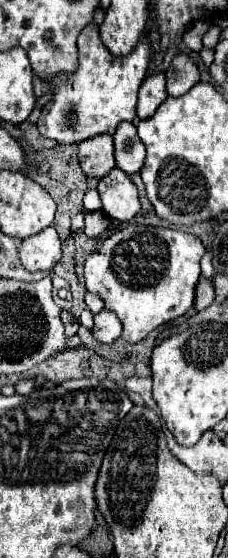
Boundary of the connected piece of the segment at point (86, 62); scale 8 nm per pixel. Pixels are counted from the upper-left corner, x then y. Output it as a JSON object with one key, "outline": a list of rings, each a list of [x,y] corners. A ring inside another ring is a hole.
{"outline":[[[89,23],[85,31],[77,39],[79,45],[79,69],[73,75],[57,75],[57,79],[51,85],[57,85],[55,97],[43,107],[41,117],[39,117],[39,131],[43,137],[55,139],[57,143],[69,145],[69,143],[81,143],[89,137],[95,135],[113,135],[117,125],[121,121],[133,121],[135,119],[135,105],[137,105],[137,91],[139,85],[145,79],[149,59],[151,59],[151,47],[149,47],[149,37],[143,35],[139,47],[127,55],[127,57],[115,57],[109,53],[109,49],[101,43],[99,39],[99,27],[95,23]]]}

